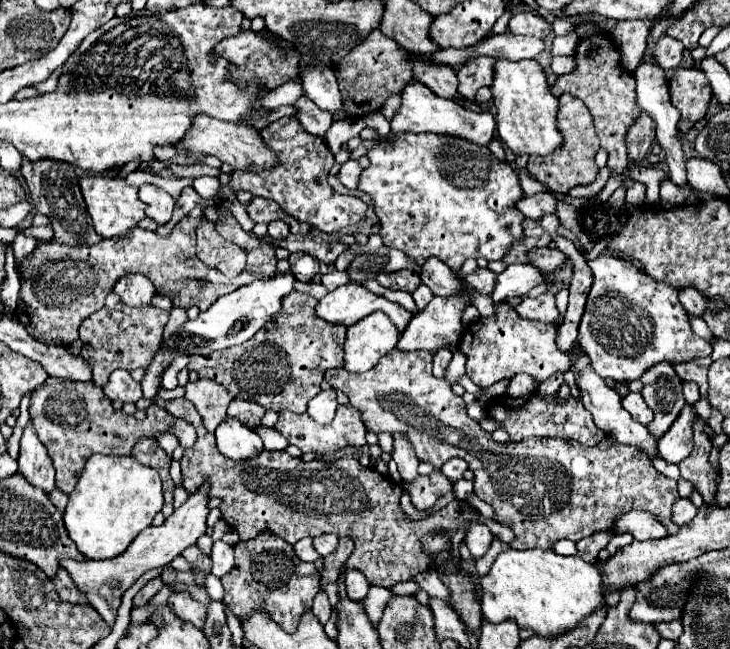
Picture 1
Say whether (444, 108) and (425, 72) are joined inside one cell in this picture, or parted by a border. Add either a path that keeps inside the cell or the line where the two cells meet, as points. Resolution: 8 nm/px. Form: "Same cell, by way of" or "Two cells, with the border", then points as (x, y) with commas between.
Two cells, with the border (414, 80), (424, 83), (439, 97), (450, 99), (465, 109), (470, 109), (477, 113), (484, 113), (485, 109)

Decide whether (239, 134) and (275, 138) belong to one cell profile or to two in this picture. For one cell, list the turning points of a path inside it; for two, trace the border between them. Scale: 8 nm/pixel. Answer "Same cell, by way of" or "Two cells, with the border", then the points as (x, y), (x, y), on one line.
Two cells, with the border (234, 170), (261, 172), (275, 168), (278, 165), (276, 154), (274, 154), (273, 150), (270, 150), (269, 146), (266, 146), (260, 130)

